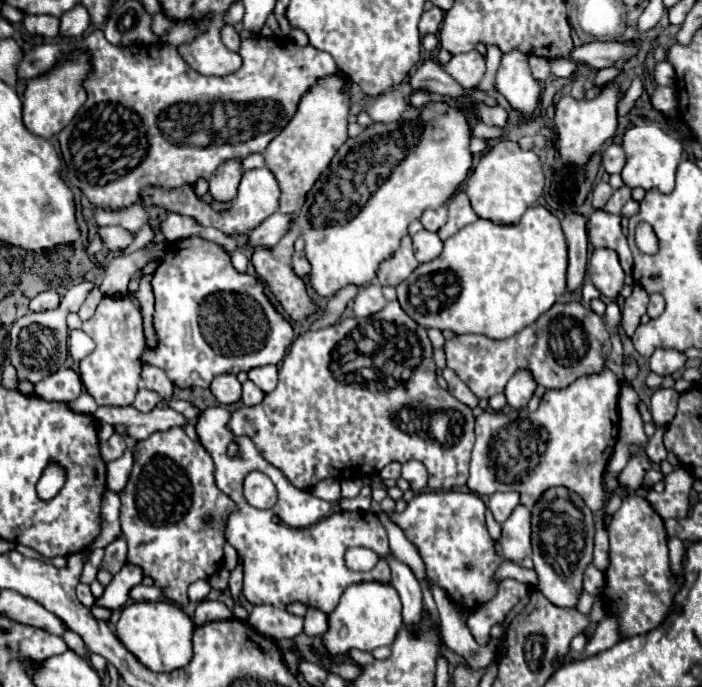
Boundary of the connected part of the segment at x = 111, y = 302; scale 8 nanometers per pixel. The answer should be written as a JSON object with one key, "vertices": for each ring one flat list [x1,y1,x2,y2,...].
{"vertices":[[104,297,96,313,92,315,92,319,82,323,82,329,96,343,96,349,88,357,84,357,78,367,78,375,82,379,86,393,92,395,98,405,132,405,136,391,138,391,138,383,140,383,140,361,138,359,144,349,144,325,142,325,142,315,138,307,126,297]]}

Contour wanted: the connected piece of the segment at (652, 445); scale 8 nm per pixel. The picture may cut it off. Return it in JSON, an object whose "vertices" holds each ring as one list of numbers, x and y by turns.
{"vertices":[[666,426,660,427,648,441,645,452,649,459,656,464,660,464,667,458,668,452,663,444,663,435,666,431]]}

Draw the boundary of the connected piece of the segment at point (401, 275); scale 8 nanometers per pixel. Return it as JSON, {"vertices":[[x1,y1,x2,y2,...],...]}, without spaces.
{"vertices":[[406,235,402,241,400,241,400,249,384,259,378,267,378,279,382,285,400,285,404,279,408,279,408,275,418,267,420,263,416,261,414,257,414,249,412,249,412,239,410,235]]}

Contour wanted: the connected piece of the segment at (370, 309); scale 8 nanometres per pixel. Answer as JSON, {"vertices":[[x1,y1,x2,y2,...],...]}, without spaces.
{"vertices":[[368,283,368,285,360,287,352,309,354,309,356,317,368,317,368,315,378,313,384,305,386,305,386,299,382,295,382,287]]}

